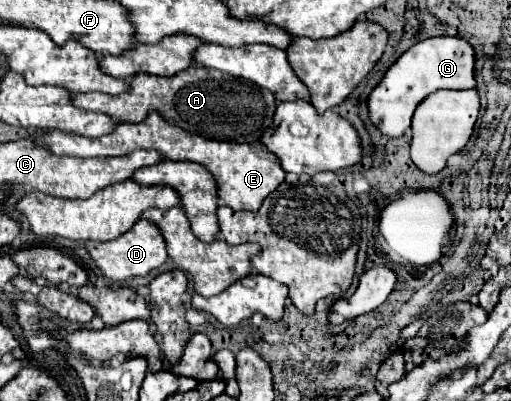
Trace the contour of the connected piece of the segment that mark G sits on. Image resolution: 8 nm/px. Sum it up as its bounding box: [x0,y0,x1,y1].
[368,37,476,137]

